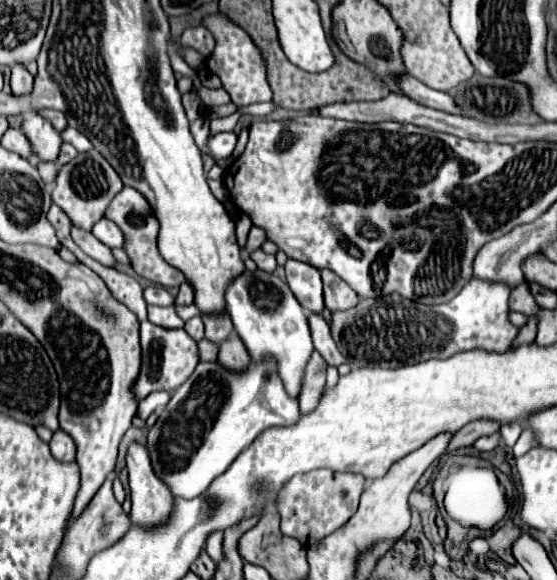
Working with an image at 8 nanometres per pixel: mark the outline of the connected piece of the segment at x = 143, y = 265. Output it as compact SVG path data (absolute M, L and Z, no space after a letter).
M124 187L124 189L112 199L112 203L108 205L104 217L110 219L110 221L114 221L114 223L122 229L122 235L126 237L126 249L124 249L124 251L128 253L128 259L130 259L132 269L134 269L140 277L144 277L144 279L148 279L148 281L152 281L152 283L158 283L158 285L162 285L162 287L166 287L166 289L168 289L168 287L180 287L180 285L182 285L184 275L182 275L178 269L174 269L172 265L168 265L168 263L162 259L162 255L160 255L160 251L158 251L158 247L156 247L156 237L158 237L158 227L160 227L160 225L158 225L154 213L152 213L148 201L146 201L136 189Z

